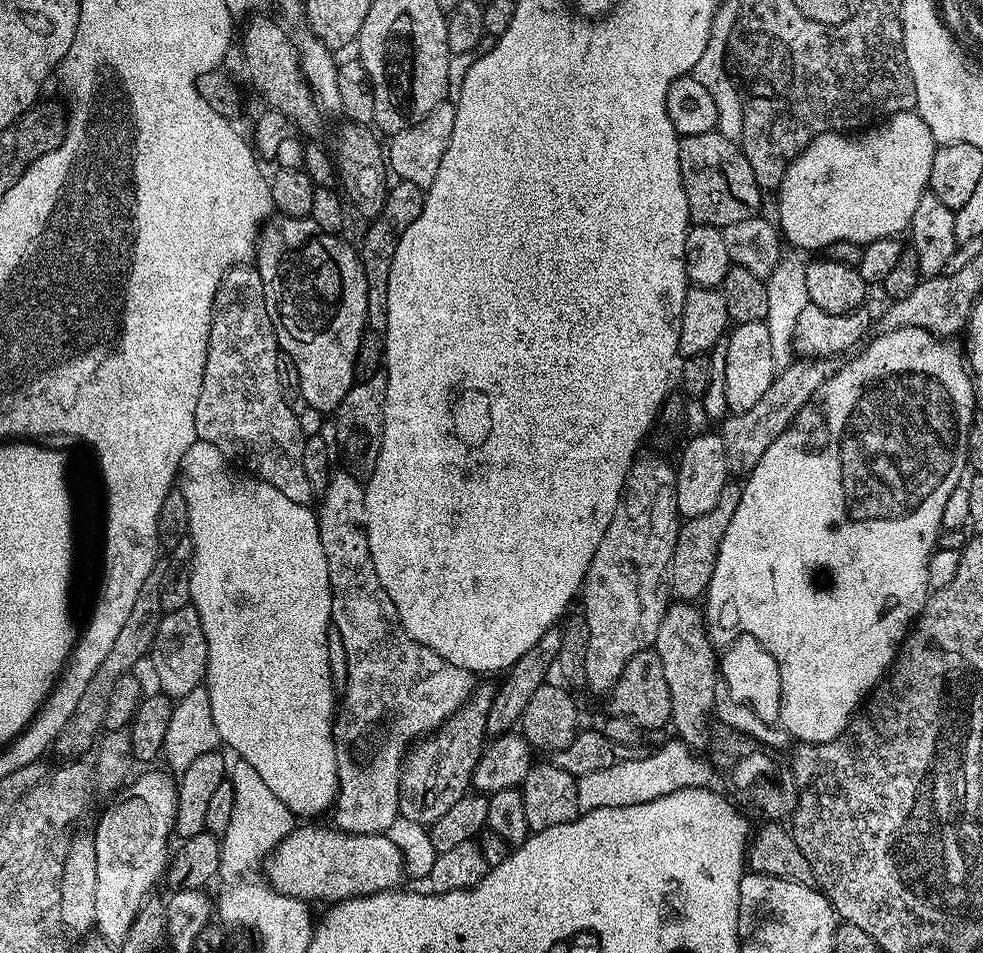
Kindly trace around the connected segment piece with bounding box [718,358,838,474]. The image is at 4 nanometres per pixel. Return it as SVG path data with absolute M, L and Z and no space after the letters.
M800 358L788 365L787 368L777 371L772 379L770 390L758 398L758 403L750 406L750 410L739 414L732 414L723 421L718 435L724 440L726 458L728 459L729 473L747 474L758 466L758 458L770 450L770 442L778 438L791 426L792 419L806 406L809 400L820 391L821 386L836 373L838 364L832 358Z

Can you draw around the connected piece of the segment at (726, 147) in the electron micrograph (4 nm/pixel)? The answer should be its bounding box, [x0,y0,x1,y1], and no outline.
[680,130,762,230]

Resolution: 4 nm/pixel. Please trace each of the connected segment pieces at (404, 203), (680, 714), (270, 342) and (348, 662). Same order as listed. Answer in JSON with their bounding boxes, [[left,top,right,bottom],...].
[[358,179,425,334],[654,602,718,746],[194,264,314,505],[316,470,478,836]]

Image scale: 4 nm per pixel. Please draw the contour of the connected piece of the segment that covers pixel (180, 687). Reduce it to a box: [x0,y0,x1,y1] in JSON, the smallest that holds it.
[150,606,208,698]

